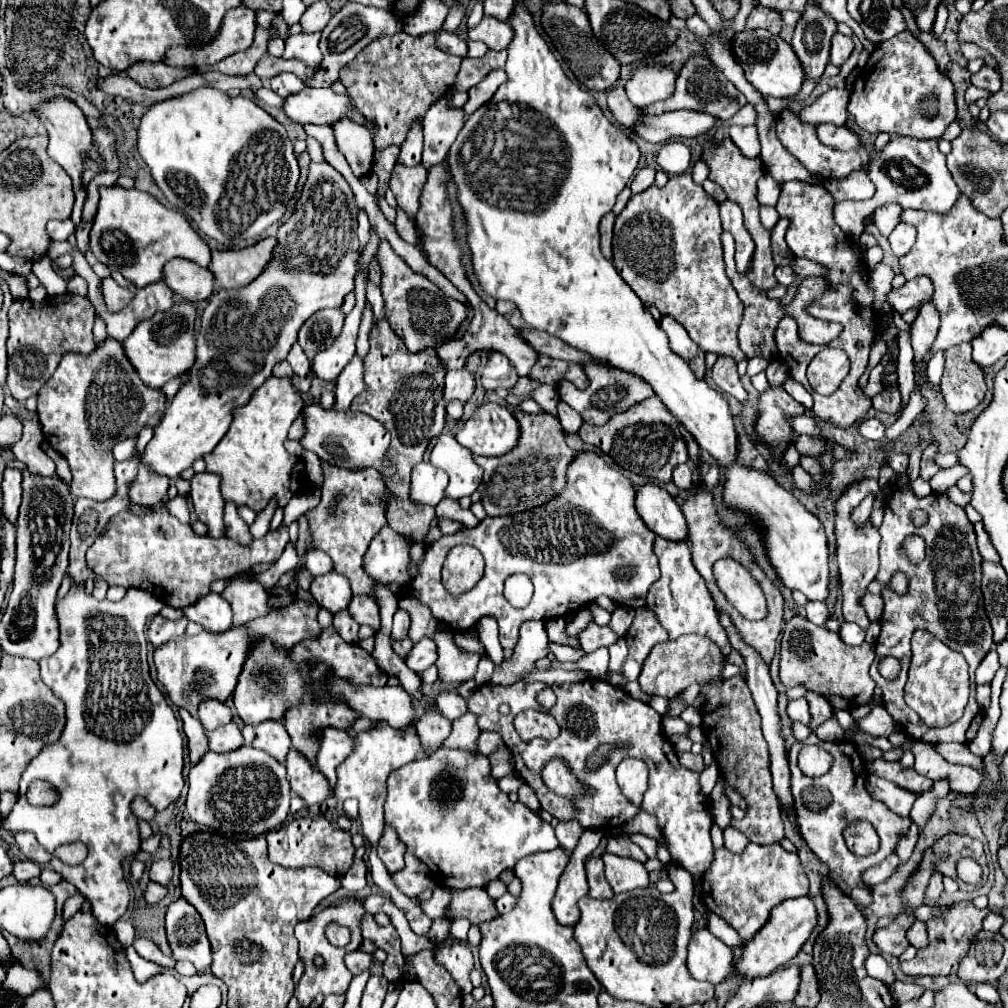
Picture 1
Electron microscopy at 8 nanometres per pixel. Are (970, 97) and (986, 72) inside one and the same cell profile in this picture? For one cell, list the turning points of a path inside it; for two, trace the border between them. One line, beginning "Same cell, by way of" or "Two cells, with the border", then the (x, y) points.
Two cells, with the border (972, 84), (975, 85), (975, 87), (978, 87), (979, 89), (985, 89), (993, 94)

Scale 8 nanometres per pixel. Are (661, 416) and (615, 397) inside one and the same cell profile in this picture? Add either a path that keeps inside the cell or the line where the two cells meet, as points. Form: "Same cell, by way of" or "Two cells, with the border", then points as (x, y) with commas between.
Two cells, with the border (584, 422), (596, 426), (604, 425), (613, 415), (627, 411), (633, 405), (655, 396)

